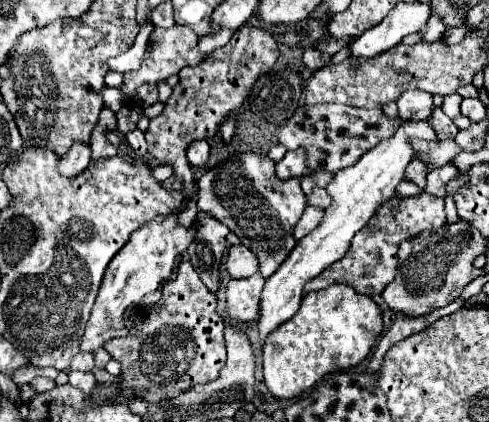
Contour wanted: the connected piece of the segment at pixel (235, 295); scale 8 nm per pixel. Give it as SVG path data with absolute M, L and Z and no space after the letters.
M262 274L232 280L226 286L226 316L236 322L258 320L258 304L264 282L266 278L262 278Z

